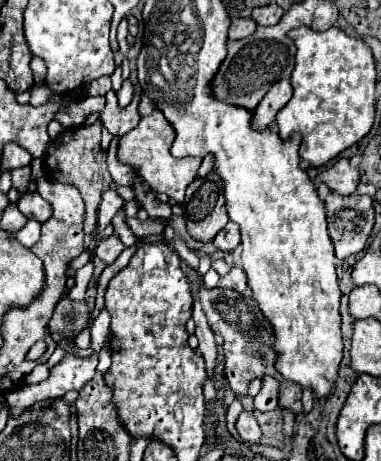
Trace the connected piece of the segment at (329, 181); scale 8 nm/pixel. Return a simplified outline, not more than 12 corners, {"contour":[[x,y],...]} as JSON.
{"contour":[[339,159],[317,179],[339,195],[357,189],[359,171]]}

